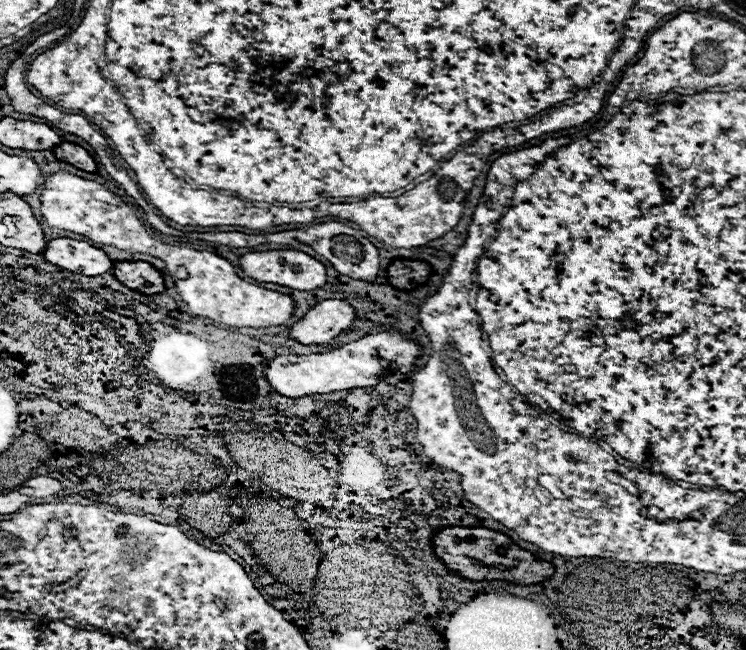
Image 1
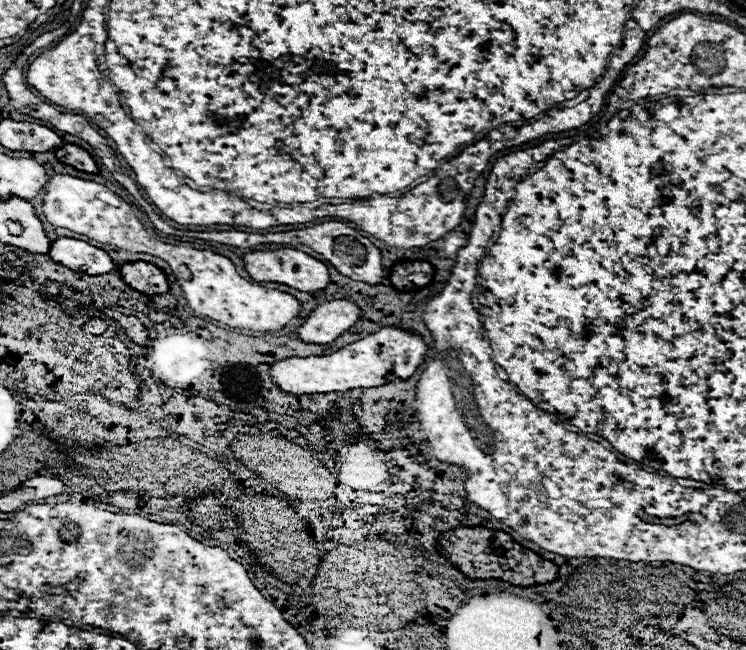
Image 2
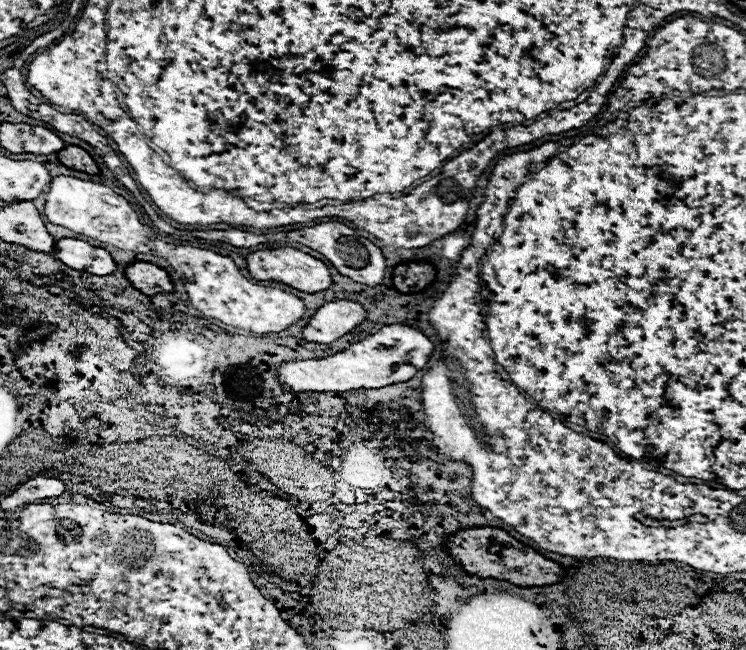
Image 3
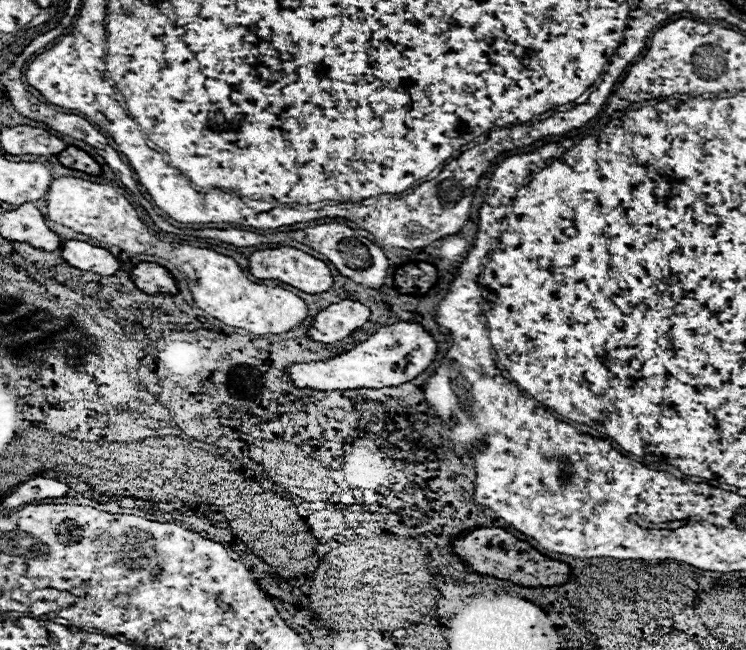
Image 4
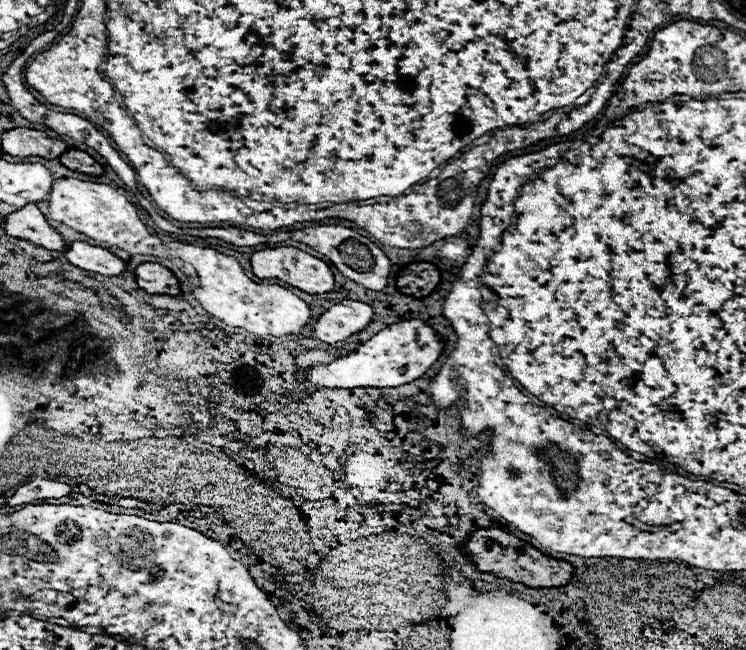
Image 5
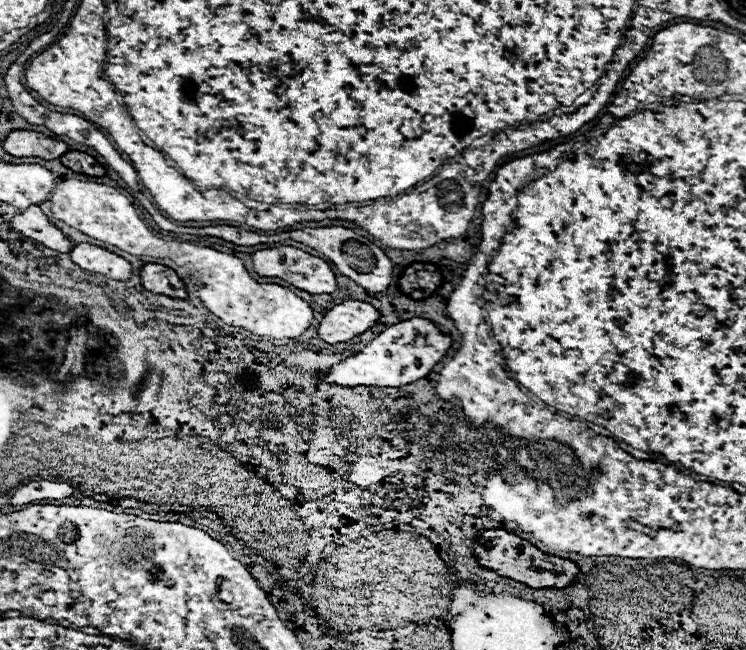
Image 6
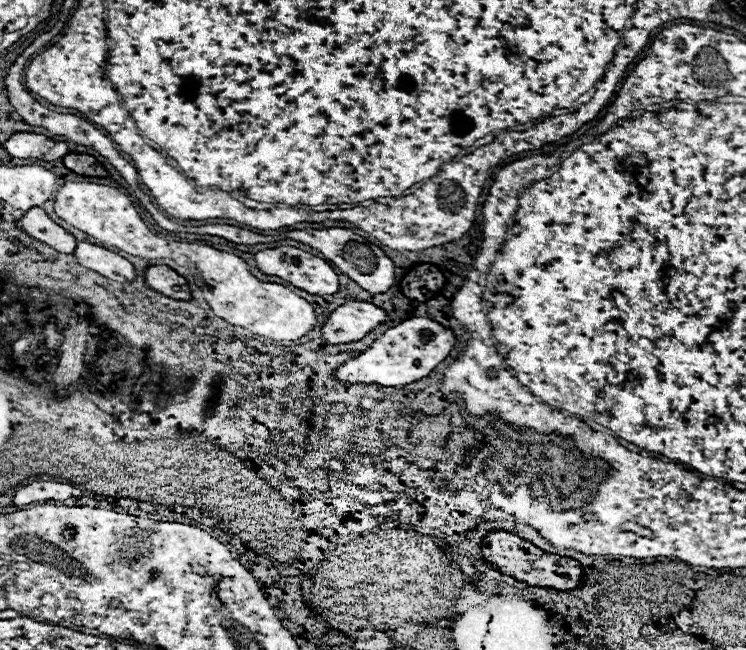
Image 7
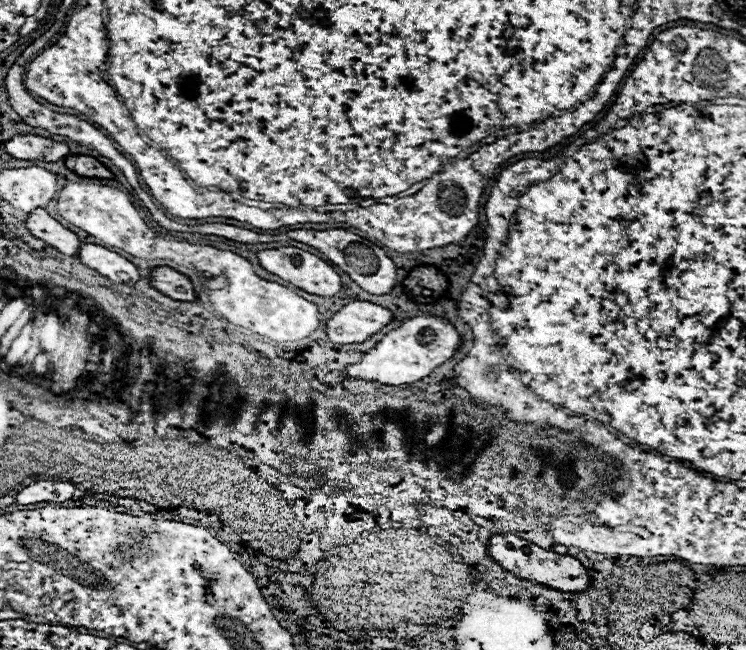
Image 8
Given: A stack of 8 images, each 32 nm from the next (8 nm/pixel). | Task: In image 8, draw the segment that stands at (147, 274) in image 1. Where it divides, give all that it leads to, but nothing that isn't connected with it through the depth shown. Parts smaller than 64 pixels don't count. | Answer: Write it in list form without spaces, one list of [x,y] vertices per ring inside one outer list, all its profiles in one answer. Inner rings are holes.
[[[160,266],[160,268],[152,270],[152,286],[156,290],[160,290],[162,294],[170,296],[172,300],[182,300],[182,302],[196,302],[198,300],[190,278],[186,278],[184,274],[176,272],[168,266]]]

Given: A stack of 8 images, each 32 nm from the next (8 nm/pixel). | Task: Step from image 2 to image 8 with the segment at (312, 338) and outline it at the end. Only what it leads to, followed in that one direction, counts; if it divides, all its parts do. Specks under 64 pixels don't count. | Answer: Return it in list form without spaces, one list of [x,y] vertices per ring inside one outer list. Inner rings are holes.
[[[352,302],[336,312],[326,332],[334,344],[362,344],[392,320],[394,314],[388,308],[372,302]]]

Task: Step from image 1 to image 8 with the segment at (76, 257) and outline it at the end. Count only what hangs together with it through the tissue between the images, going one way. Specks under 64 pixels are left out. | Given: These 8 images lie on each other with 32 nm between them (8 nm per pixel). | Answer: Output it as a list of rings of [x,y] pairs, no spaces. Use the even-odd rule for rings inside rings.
[[[82,244],[78,258],[96,270],[98,274],[110,278],[116,284],[136,284],[140,280],[140,270],[124,256],[96,244]]]

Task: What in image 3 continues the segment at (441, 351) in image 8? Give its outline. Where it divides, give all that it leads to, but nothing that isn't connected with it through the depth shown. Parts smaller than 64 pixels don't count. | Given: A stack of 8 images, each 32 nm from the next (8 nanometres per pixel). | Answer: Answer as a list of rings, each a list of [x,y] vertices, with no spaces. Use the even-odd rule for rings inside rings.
[[[392,324],[384,326],[366,340],[352,344],[348,350],[324,360],[286,362],[278,368],[278,380],[296,392],[346,392],[356,388],[382,388],[414,378],[428,364],[432,352],[434,342],[424,336],[420,328],[408,324]]]

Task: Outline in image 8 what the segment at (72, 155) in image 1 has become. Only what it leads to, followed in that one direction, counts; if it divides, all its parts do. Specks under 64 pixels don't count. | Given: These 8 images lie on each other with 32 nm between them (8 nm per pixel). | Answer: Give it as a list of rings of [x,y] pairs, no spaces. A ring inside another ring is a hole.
[[[66,156],[66,168],[86,178],[106,178],[106,180],[114,178],[114,174],[92,156]]]

